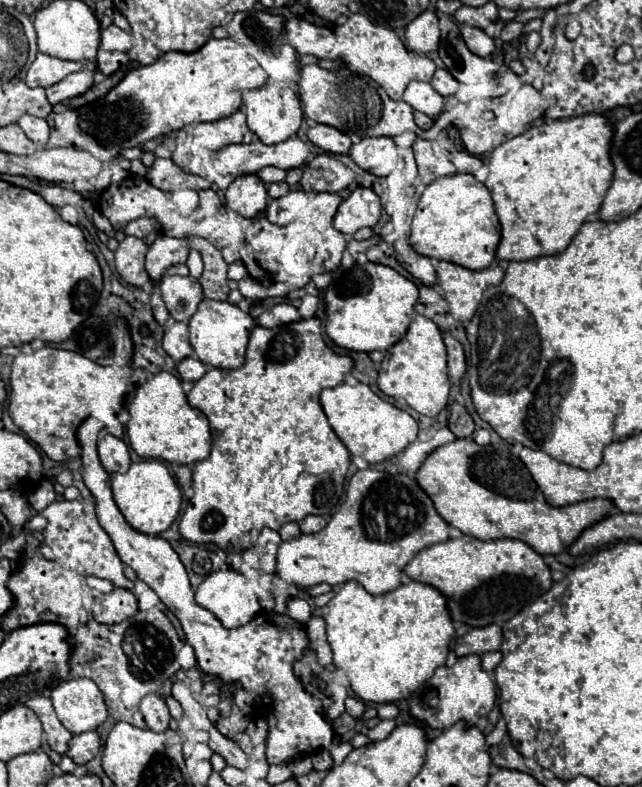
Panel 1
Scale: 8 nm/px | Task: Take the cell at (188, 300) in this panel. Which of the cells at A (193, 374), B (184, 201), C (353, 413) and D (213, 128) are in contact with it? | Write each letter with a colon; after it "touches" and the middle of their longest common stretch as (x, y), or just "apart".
A: apart
B: apart
C: apart
D: apart

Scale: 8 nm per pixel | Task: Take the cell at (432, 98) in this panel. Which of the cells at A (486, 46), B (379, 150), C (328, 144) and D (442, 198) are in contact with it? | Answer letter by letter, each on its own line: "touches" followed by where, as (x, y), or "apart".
A: apart
B: apart
C: apart
D: apart

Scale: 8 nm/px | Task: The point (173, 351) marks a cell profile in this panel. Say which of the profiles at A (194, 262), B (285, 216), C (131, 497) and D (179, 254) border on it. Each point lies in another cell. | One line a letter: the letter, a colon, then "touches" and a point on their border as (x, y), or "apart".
A: apart
B: apart
C: apart
D: apart

